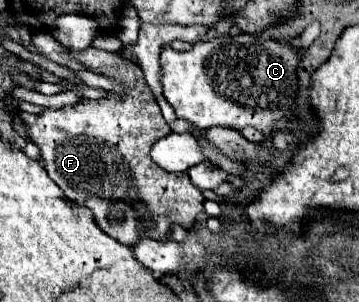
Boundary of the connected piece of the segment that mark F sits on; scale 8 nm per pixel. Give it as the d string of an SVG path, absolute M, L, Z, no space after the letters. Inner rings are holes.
M88 48L84 52L72 52L76 60L80 60L88 70L98 72L108 78L122 80L128 88L126 96L112 94L108 100L82 100L76 106L68 106L62 110L44 110L42 116L36 118L36 124L28 126L26 130L32 138L32 142L40 148L42 158L46 162L48 176L62 188L64 196L80 206L86 206L92 210L92 216L96 224L114 240L118 240L124 246L136 246L142 238L152 240L164 240L170 236L172 224L178 224L182 228L190 228L196 218L200 216L204 196L196 186L188 180L188 174L170 174L162 170L154 160L150 160L152 146L166 136L168 124L152 96L148 92L148 84L144 84L144 74L140 72L140 66L98 48ZM110 194L124 194L122 198L116 196L114 200Z

